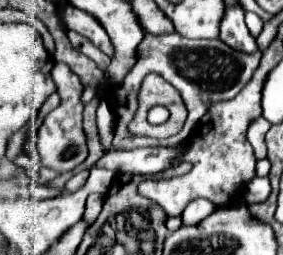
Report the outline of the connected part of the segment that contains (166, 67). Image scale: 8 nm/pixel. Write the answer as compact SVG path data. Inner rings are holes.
M178 32L157 36L145 34L136 54L138 56L136 64L130 68L126 78L118 86L112 88L112 92L108 96L108 104L110 104L110 110L114 114L114 142L112 142L114 150L132 150L132 148L142 148L142 146L166 146L166 148L170 148L170 146L182 144L192 134L196 122L204 116L204 112L210 108L210 104L222 102L222 100L232 100L250 82L250 78L252 78L252 74L260 62L260 52L242 54L238 50L230 50L230 46L226 46L218 38L214 38L214 40L190 40L190 38L180 36ZM150 72L156 72L164 80L168 80L182 94L182 100L188 108L186 124L182 126L182 130L176 136L172 136L168 140L130 138L130 134L126 130L128 122L132 120L132 116L136 114L136 108L138 108L136 96L140 90L140 82Z

